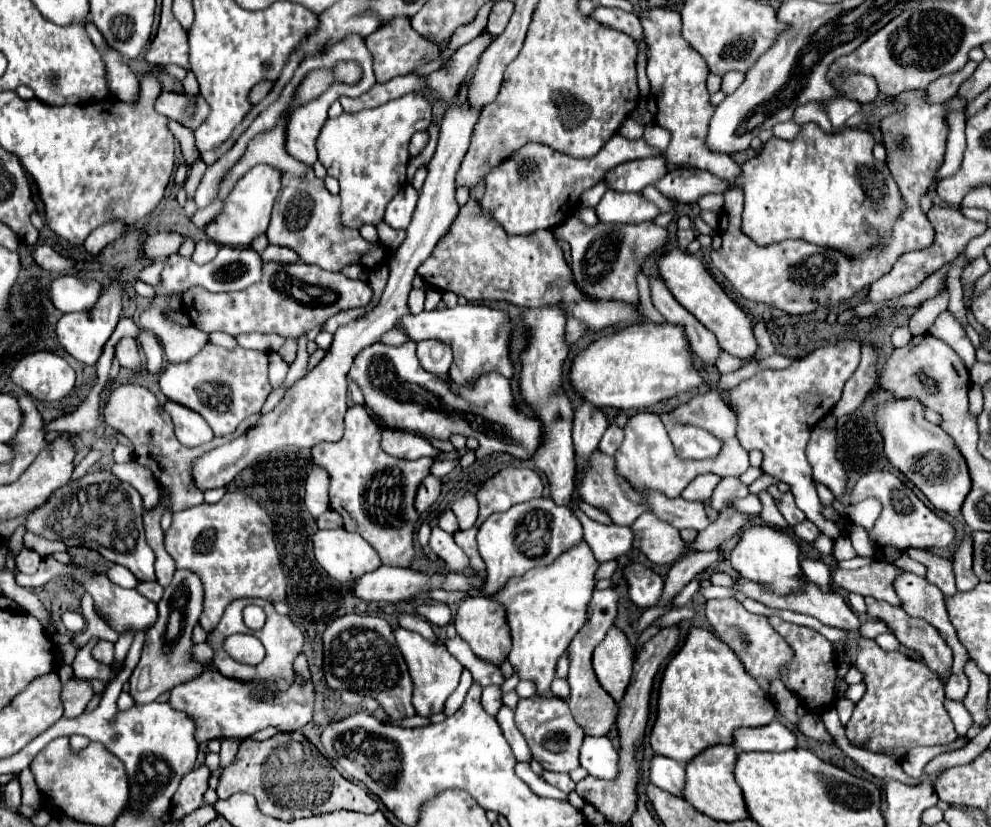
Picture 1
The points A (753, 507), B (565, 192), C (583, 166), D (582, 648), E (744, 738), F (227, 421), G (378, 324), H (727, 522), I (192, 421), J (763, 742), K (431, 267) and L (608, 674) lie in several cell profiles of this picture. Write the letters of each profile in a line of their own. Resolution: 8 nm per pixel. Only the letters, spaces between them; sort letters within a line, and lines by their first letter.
A
B C
D
E J
F
G
H
I
K
L

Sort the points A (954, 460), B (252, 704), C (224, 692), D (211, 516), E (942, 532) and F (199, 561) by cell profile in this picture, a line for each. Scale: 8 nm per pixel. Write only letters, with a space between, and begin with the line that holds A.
A
B C
D F
E

